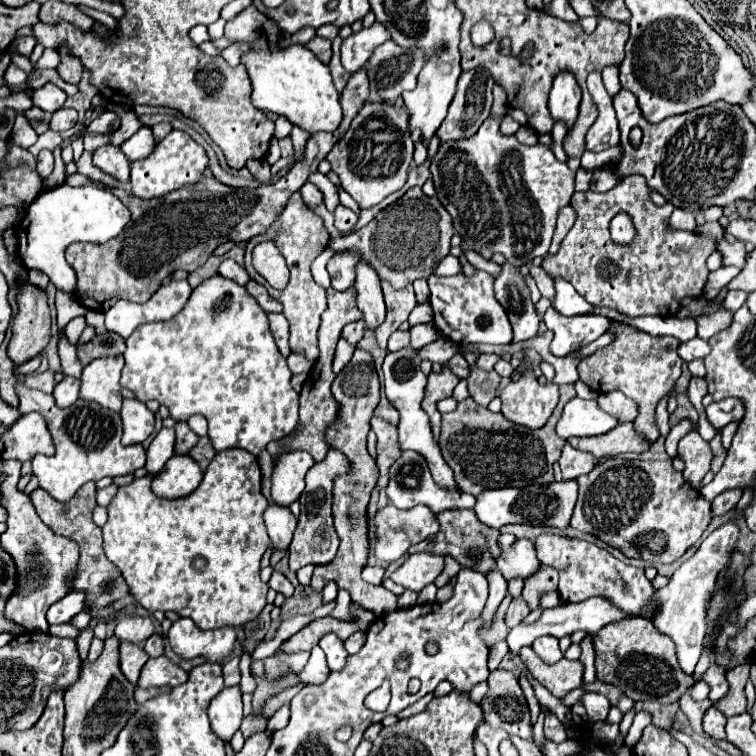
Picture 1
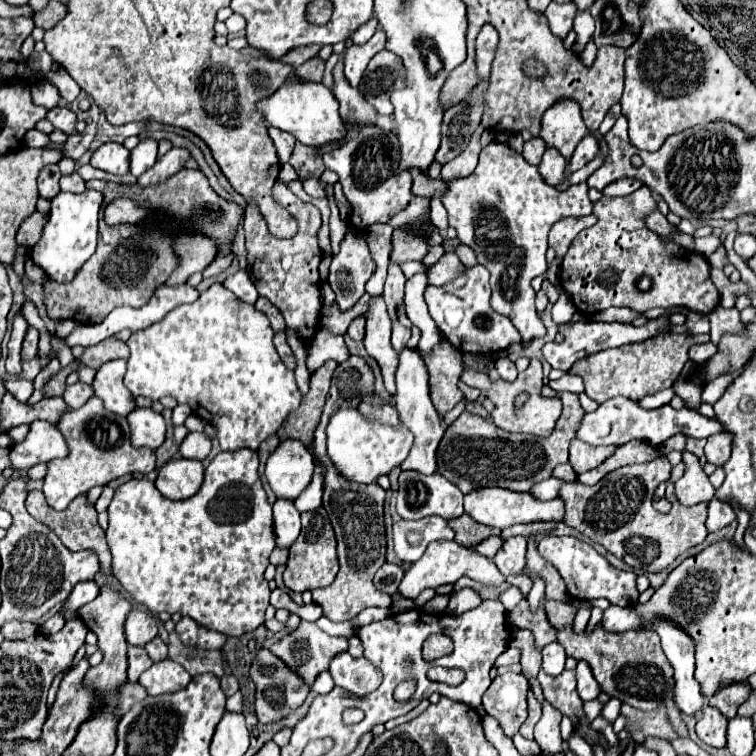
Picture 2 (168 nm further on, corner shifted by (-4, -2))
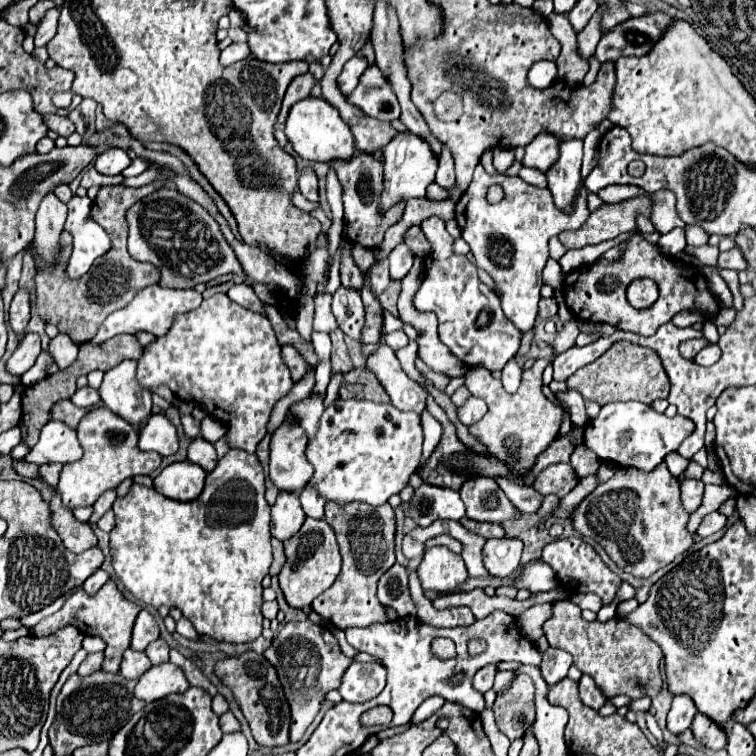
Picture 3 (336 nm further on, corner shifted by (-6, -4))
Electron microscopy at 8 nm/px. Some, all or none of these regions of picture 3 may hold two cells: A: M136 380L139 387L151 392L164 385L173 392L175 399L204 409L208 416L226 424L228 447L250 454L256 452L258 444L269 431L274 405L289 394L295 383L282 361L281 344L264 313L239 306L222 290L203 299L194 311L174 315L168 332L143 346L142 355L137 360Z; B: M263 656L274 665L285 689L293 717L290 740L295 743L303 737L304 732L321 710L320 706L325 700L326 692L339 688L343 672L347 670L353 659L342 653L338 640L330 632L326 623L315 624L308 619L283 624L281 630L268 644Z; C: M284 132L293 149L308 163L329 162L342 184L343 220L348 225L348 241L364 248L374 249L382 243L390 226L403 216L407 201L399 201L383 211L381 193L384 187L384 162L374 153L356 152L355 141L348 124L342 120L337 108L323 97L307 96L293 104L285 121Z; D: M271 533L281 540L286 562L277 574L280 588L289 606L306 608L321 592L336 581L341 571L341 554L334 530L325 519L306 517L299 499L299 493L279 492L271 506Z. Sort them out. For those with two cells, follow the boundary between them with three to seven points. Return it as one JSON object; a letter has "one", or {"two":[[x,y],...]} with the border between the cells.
{"A":"one","B":"one","C":{"two":[[356,152],[351,157],[335,158],[331,162]]},"D":{"two":[[306,517],[299,529],[282,542]]}}

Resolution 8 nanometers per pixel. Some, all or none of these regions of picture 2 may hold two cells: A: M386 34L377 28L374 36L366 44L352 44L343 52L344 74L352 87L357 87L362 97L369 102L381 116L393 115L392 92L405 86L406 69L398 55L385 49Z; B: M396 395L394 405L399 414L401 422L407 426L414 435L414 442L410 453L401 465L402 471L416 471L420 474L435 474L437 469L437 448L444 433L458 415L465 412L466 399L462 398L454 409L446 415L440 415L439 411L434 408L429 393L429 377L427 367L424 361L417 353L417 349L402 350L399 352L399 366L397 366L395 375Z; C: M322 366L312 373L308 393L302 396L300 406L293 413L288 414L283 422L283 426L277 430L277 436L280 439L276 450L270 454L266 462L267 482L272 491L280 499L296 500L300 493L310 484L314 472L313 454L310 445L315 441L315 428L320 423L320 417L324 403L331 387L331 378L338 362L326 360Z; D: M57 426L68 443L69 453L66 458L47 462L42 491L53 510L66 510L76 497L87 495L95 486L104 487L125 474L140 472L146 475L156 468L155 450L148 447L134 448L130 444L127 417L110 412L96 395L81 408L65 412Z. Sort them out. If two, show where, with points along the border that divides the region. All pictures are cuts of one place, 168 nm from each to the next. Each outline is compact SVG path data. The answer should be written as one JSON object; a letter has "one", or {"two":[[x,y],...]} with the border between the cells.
{"A":{"two":[[384,49],[378,51],[369,60],[357,87]]},"B":"one","C":{"two":[[280,441],[292,437],[308,446]]},"D":"one"}

